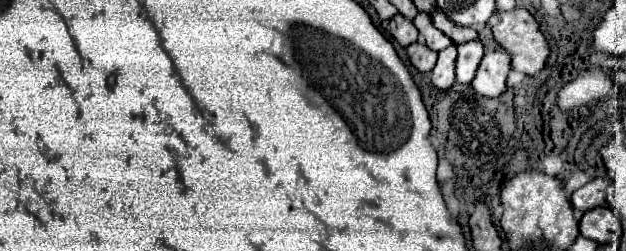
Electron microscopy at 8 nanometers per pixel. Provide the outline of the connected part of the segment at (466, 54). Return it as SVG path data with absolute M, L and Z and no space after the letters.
M478 39L468 41L466 45L458 45L456 59L456 81L462 85L470 85L476 77L476 69L484 57L484 47Z

